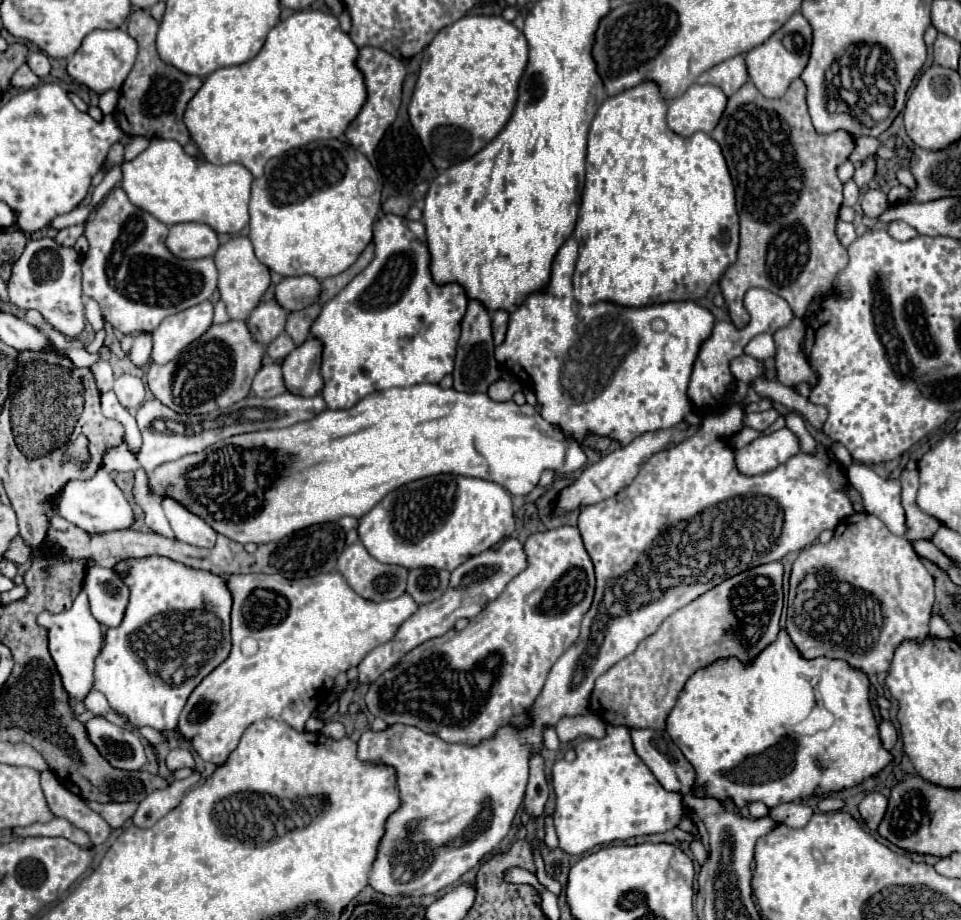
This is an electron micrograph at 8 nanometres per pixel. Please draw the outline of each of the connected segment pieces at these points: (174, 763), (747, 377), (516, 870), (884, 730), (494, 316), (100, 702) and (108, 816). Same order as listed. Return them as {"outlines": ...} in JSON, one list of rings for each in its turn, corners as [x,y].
{"outlines":[[[[173,749],[173,751],[169,751],[169,755],[167,755],[165,761],[167,761],[167,767],[169,767],[171,771],[181,769],[181,767],[189,767],[189,769],[195,767],[193,755],[191,755],[189,749]]],[[[747,355],[735,357],[735,359],[729,363],[729,369],[731,369],[731,375],[733,375],[737,381],[743,381],[743,383],[751,383],[755,377],[763,375],[763,365],[761,365],[761,361],[753,359],[753,357],[747,357]]],[[[511,867],[511,869],[507,869],[507,871],[505,871],[505,879],[507,879],[509,883],[527,883],[527,885],[533,885],[533,887],[537,887],[539,891],[545,889],[545,887],[537,881],[537,877],[535,877],[533,873],[527,873],[527,871],[521,869],[521,867]]],[[[883,721],[883,723],[879,725],[879,735],[881,735],[881,745],[883,745],[887,751],[891,751],[893,745],[895,745],[895,741],[897,741],[897,731],[895,731],[895,727],[893,727],[889,721]]],[[[493,311],[491,313],[491,321],[493,321],[493,339],[495,339],[495,345],[501,345],[505,341],[509,313],[507,311]]],[[[91,691],[87,697],[85,697],[85,705],[89,711],[93,711],[95,715],[105,715],[107,711],[111,711],[111,707],[107,705],[107,699],[103,697],[103,693],[99,691]]],[[[86,801],[87,805],[101,815],[111,827],[121,827],[129,817],[133,817],[136,812],[138,804],[134,801],[118,803],[97,803],[94,801]]]]}

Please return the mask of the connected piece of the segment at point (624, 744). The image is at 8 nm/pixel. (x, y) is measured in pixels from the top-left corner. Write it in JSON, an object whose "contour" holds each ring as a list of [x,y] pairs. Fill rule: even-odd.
{"contour":[[[607,725],[605,739],[579,741],[575,753],[575,761],[567,763],[561,759],[553,765],[553,787],[557,795],[553,819],[559,847],[567,855],[583,855],[597,845],[639,835],[665,833],[683,819],[679,793],[667,793],[635,755],[629,729]]]}

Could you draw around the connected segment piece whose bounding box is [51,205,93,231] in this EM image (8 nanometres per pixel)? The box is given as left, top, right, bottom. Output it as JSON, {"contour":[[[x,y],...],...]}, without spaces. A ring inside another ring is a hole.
{"contour":[[[89,205],[89,207],[75,207],[73,211],[55,217],[55,219],[51,221],[51,227],[59,231],[59,229],[65,229],[65,227],[71,227],[71,225],[81,225],[81,223],[87,221],[87,217],[89,217],[89,213],[91,213],[91,207],[93,207],[93,205]]]}

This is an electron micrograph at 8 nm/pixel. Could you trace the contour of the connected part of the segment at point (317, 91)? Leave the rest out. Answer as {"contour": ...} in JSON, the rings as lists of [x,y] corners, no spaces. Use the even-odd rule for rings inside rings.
{"contour":[[[313,9],[293,13],[269,31],[267,41],[255,59],[235,67],[221,67],[205,79],[185,113],[185,125],[193,143],[201,149],[205,159],[215,165],[239,163],[247,167],[253,177],[261,177],[263,167],[271,157],[307,145],[307,141],[341,137],[367,99],[365,79],[357,67],[357,55],[357,45],[351,41],[349,33],[341,31],[333,13]]]}

